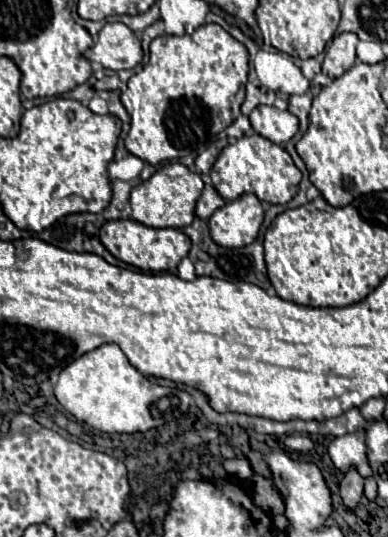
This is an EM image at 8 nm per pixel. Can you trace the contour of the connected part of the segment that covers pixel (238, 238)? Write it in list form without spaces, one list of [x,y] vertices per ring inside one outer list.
[[[243,194],[223,208],[215,210],[207,220],[211,238],[223,248],[249,246],[263,224],[263,208],[255,194]]]

